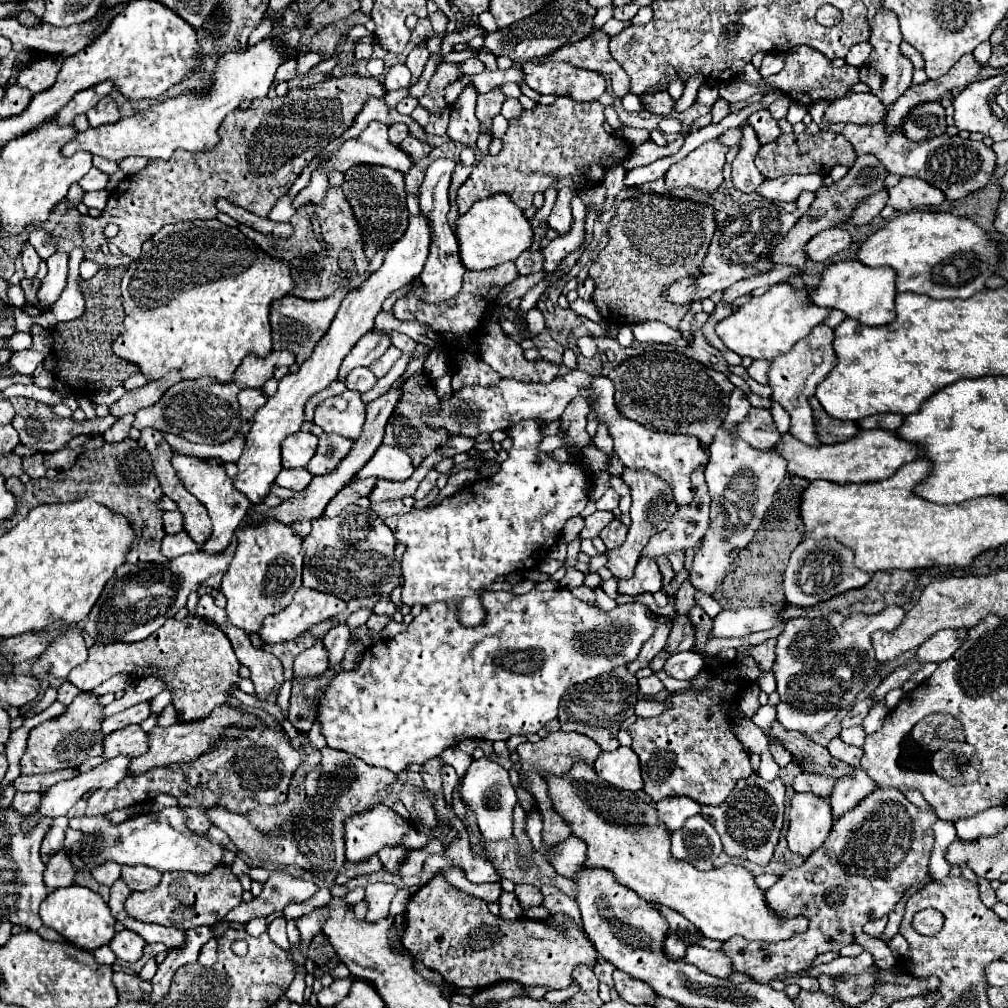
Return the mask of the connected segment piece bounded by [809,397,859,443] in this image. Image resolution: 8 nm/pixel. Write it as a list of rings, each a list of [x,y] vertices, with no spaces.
[[[809,397],[809,405],[813,409],[815,433],[817,433],[821,443],[839,443],[839,441],[847,441],[847,439],[857,435],[859,427],[853,421],[837,421],[837,419],[829,417],[821,409],[821,405],[819,405],[819,401],[815,397]]]

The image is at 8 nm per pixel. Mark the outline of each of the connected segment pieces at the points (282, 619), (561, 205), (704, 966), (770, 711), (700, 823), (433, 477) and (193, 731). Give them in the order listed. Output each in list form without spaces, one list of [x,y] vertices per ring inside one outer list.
[[[301,587],[289,607],[263,621],[259,635],[267,645],[291,641],[311,625],[343,613],[345,607],[347,603],[335,595]]]
[[[571,187],[561,189],[559,195],[557,195],[557,201],[555,201],[555,207],[553,207],[553,211],[551,211],[549,219],[547,219],[549,229],[557,231],[559,235],[569,233],[569,229],[571,229],[571,209],[569,209],[569,201],[571,201],[571,197],[575,193],[577,191],[571,189]]]
[[[689,945],[683,961],[697,965],[701,971],[715,975],[715,977],[723,977],[723,979],[727,979],[733,973],[731,959],[725,957],[723,951],[707,951],[699,945]]]
[[[761,705],[761,707],[753,713],[751,721],[753,721],[757,727],[767,729],[767,727],[775,721],[775,707],[771,707],[771,705]]]
[[[701,815],[689,817],[685,825],[671,835],[673,857],[679,861],[689,861],[701,871],[713,869],[713,861],[721,855],[721,851],[723,849],[717,831]]]
[[[431,469],[427,475],[425,475],[425,479],[421,481],[421,485],[417,487],[417,491],[415,491],[415,499],[423,499],[433,487],[435,487],[435,481],[437,481],[437,477],[439,477],[439,473],[435,471],[435,469]]]
[[[221,705],[217,709],[213,709],[213,713],[201,721],[193,721],[193,723],[175,723],[171,727],[155,727],[149,733],[149,751],[141,757],[135,757],[129,763],[129,775],[141,775],[147,773],[149,769],[155,767],[165,767],[165,765],[173,765],[173,763],[189,763],[201,757],[201,753],[205,753],[205,749],[209,745],[213,745],[217,739],[221,739],[221,733],[237,723],[241,719],[241,711],[233,709],[229,705]]]

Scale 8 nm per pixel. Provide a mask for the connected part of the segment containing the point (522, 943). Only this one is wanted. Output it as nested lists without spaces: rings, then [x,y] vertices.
[[[435,875],[427,885],[411,895],[407,903],[407,929],[401,941],[415,959],[419,959],[425,967],[441,973],[443,979],[449,979],[457,987],[487,987],[499,981],[517,981],[523,987],[547,985],[549,989],[567,989],[575,983],[571,975],[577,965],[585,963],[593,967],[597,963],[597,951],[589,943],[587,935],[575,925],[575,921],[567,919],[561,913],[553,915],[553,921],[567,925],[567,931],[561,933],[555,925],[549,925],[545,921],[531,921],[527,917],[519,917],[513,921],[493,917],[483,899],[463,893],[447,883],[443,875]]]

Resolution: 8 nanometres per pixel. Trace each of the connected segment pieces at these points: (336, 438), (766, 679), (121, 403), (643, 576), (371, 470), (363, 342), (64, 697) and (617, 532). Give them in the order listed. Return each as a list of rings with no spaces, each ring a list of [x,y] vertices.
[[[321,433],[319,435],[319,445],[317,445],[317,453],[313,455],[313,459],[307,463],[307,471],[313,473],[315,477],[319,475],[327,475],[333,469],[337,469],[337,465],[341,463],[341,459],[351,451],[353,447],[353,439],[341,437],[337,433]]]
[[[771,670],[768,672],[762,672],[757,681],[761,691],[767,694],[776,691],[776,680]]]
[[[169,371],[165,377],[161,377],[159,381],[153,381],[153,383],[147,383],[139,389],[133,389],[129,393],[125,393],[119,401],[115,401],[111,407],[109,407],[109,413],[115,417],[115,419],[121,419],[125,417],[127,413],[137,413],[139,409],[143,407],[151,407],[153,403],[157,403],[163,393],[175,385],[179,381],[179,373],[177,371]]]
[[[641,557],[635,575],[631,579],[621,579],[619,581],[619,593],[621,595],[641,595],[641,593],[657,593],[663,589],[661,583],[661,573],[655,563],[655,559]]]
[[[381,445],[377,453],[373,453],[371,461],[367,461],[365,469],[359,469],[355,473],[355,479],[377,477],[377,479],[387,479],[387,481],[405,481],[413,475],[413,471],[415,469],[407,453],[403,453],[397,447]]]
[[[371,329],[369,333],[365,333],[357,345],[349,351],[349,355],[343,359],[343,365],[341,365],[341,375],[339,379],[345,379],[347,373],[353,369],[353,367],[369,367],[375,359],[379,359],[387,349],[391,347],[391,335],[389,333],[383,333],[379,329]]]
[[[63,683],[59,687],[59,695],[57,695],[57,701],[61,701],[63,705],[71,705],[71,701],[75,699],[75,695],[79,695],[81,691],[77,687],[73,687],[71,683]]]
[[[613,519],[613,521],[599,533],[599,537],[603,539],[603,543],[605,543],[607,549],[615,549],[615,547],[623,545],[623,541],[625,541],[625,537],[627,537],[627,527],[625,527],[619,519]]]

